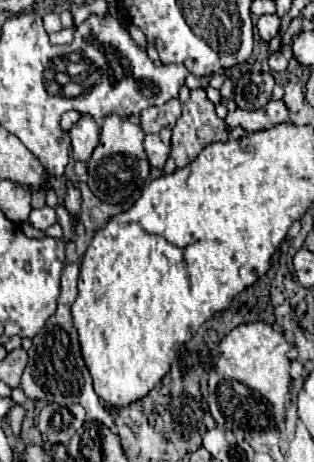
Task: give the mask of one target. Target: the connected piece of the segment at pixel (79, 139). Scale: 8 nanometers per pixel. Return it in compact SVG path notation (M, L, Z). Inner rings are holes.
M82 116L68 134L72 140L72 158L86 162L94 152L94 146L98 146L100 126L90 116Z

